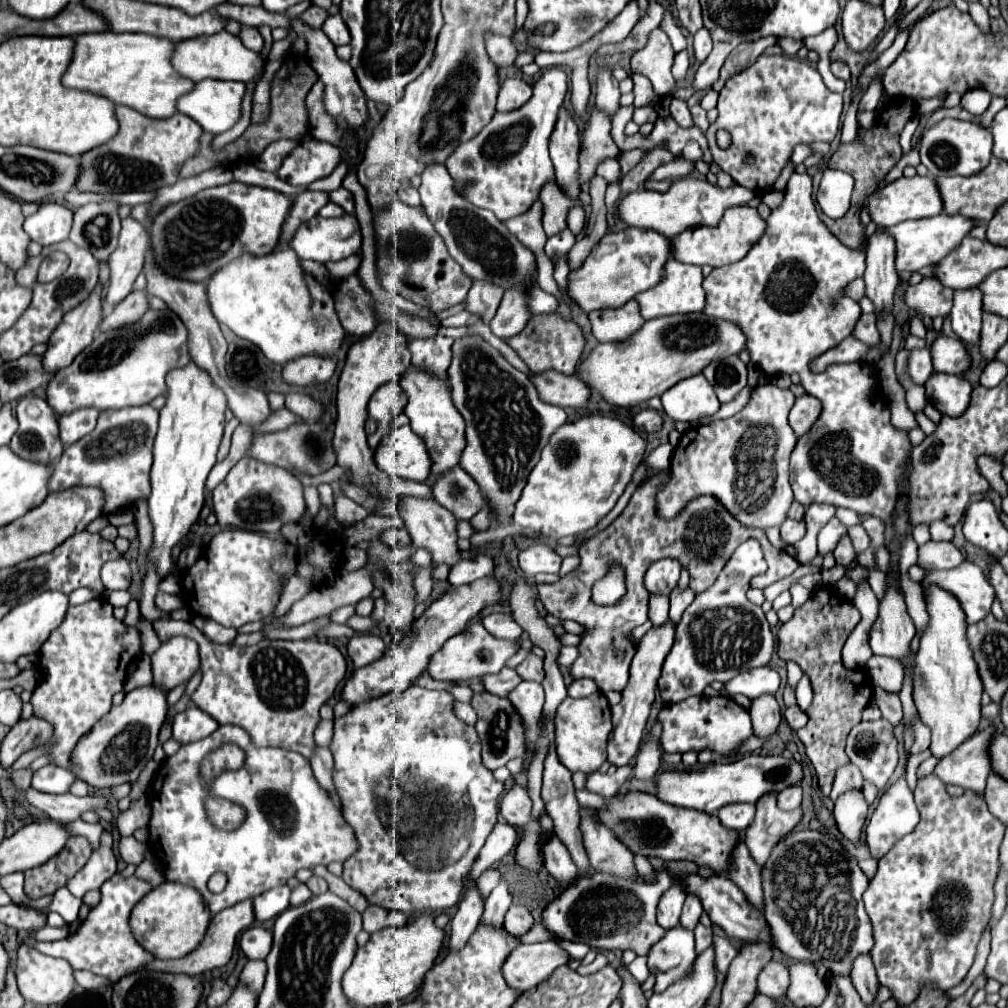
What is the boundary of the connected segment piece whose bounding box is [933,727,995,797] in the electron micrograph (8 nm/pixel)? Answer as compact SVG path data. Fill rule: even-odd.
M993 727L971 735L955 753L939 759L933 775L939 777L945 785L959 785L963 789L971 789L979 797L985 793L985 779L991 773L989 757L987 757L987 741L991 741Z

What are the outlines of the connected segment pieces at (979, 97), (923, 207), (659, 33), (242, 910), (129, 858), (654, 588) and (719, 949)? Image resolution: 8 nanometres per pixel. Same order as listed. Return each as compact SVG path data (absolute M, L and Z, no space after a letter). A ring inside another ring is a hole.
M975 89L975 93L965 93L961 105L975 117L983 115L989 107L989 93L983 93L983 89Z
M915 175L911 179L907 179L907 177L895 179L889 185L881 187L879 191L871 193L871 197L867 197L867 201L863 201L863 209L869 211L869 217L877 227L891 227L891 225L897 225L907 219L939 215L943 211L943 201L941 201L941 195L939 195L939 189L937 189L933 177Z
M655 29L649 35L647 47L631 57L631 69L633 73L645 75L659 97L667 97L675 89L675 79L671 75L673 57L675 51L671 47L667 33L663 29Z
M241 901L229 909L223 909L221 913L213 915L211 917L211 925L207 927L207 937L203 937L203 945L199 945L199 949L195 949L195 953L187 953L187 957L181 957L181 959L167 959L167 961L161 961L161 959L155 959L151 965L145 965L143 969L151 969L151 971L165 971L165 973L187 973L191 977L197 977L197 975L203 975L211 969L217 969L217 967L223 967L231 955L233 955L233 949L235 949L235 943L237 943L237 937L255 921L255 915L253 915L253 907L251 907L251 901Z
M133 835L123 837L121 843L119 843L119 855L121 855L121 859L125 863L141 865L141 861L145 859L145 853L147 853L147 845L145 843L139 843Z
M659 559L645 573L645 589L649 595L669 595L679 581L681 565L675 559Z
M713 937L713 947L715 947L715 955L717 955L717 971L721 975L727 973L729 969L729 963L735 959L737 951L733 949L733 945L727 941L727 939L721 939L721 937Z

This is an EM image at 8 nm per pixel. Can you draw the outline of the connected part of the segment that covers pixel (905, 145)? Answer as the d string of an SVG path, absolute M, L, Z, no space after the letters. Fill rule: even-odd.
M917 115L905 125L899 139L903 153L908 153L912 149L911 140L918 125L919 117Z

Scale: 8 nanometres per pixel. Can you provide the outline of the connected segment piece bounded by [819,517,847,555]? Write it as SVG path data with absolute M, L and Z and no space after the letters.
M833 517L821 531L819 531L819 553L827 555L829 551L835 549L837 541L841 539L841 535L845 533L845 525L841 525L841 521L837 517Z

